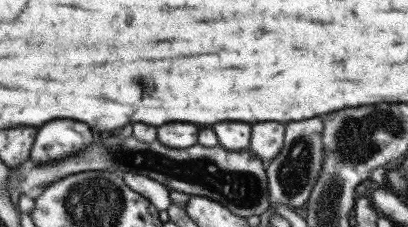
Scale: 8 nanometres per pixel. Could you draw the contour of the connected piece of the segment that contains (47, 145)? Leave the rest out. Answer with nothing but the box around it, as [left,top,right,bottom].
[31,119,94,164]

